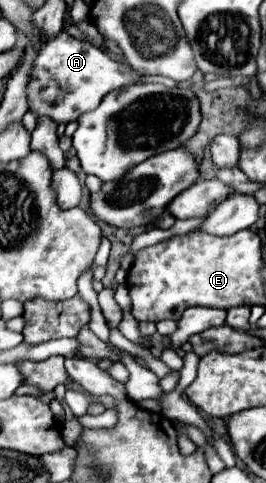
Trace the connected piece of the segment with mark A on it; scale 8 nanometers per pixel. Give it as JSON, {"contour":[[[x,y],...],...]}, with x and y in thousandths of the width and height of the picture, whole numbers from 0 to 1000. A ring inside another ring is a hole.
{"contour":[[[233,66],[226,75],[143,95],[143,120],[128,128],[120,161],[105,174],[105,215],[113,228],[143,232],[143,240],[188,240],[218,257],[256,257],[293,248],[301,236],[361,224],[406,190],[504,174],[541,157],[556,153],[504,149],[504,141],[481,133],[451,133],[346,91]]]}

